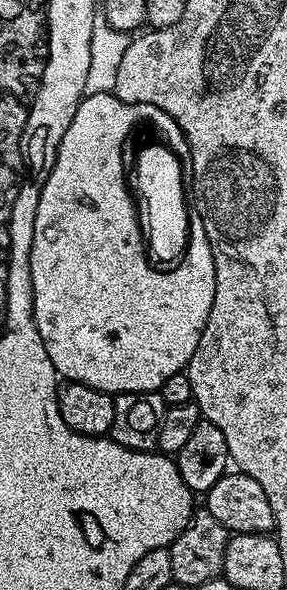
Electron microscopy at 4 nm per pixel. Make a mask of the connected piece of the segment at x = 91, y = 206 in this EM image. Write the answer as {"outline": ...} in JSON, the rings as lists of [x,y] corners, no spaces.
{"outline":[[[113,93],[86,95],[83,98],[76,109],[76,117],[72,117],[72,125],[68,125],[68,133],[64,133],[60,141],[56,161],[42,186],[40,201],[36,205],[36,221],[30,250],[34,320],[44,341],[44,349],[48,349],[48,357],[52,357],[52,365],[63,380],[83,383],[92,389],[105,391],[113,396],[122,391],[156,391],[164,385],[164,381],[168,381],[168,377],[183,374],[186,366],[192,361],[192,353],[196,353],[196,345],[200,345],[200,337],[204,333],[208,313],[212,313],[212,297],[216,297],[216,269],[212,261],[210,242],[202,233],[202,223],[194,223],[194,251],[190,251],[190,255],[178,255],[174,263],[154,263],[154,267],[146,263],[146,251],[154,251],[154,259],[162,259],[162,255],[158,255],[158,243],[154,243],[154,239],[162,239],[166,231],[150,231],[150,227],[142,227],[142,223],[134,219],[134,207],[130,207],[130,199],[126,199],[126,187],[122,187],[122,139],[126,139],[126,131],[130,131],[134,123],[150,123],[150,127],[154,127],[154,131],[158,131],[162,139],[170,139],[170,143],[183,143],[186,140],[180,125],[176,125],[176,121],[172,121],[172,117],[164,113],[164,109],[156,109],[156,105],[125,103]]]}

